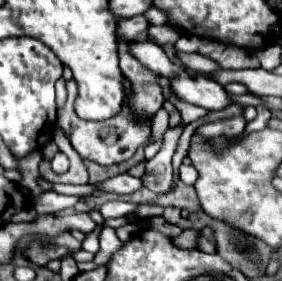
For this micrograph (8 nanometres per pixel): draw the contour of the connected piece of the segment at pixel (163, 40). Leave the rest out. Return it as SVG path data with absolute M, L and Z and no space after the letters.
M151 25L148 30L148 36L153 38L160 46L167 43L175 44L181 35L182 34L179 33L179 31L175 31L175 29L172 29L172 27L169 27L168 25Z

